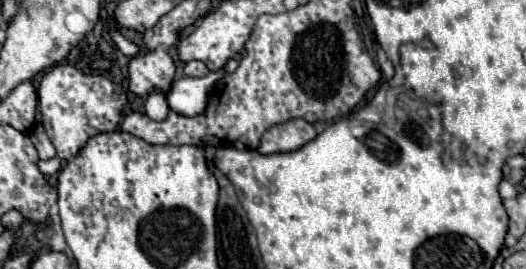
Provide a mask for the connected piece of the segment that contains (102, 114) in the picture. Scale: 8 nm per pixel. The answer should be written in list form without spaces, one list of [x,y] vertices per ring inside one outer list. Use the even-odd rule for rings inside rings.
[[[53,66],[37,88],[43,126],[49,140],[57,148],[57,158],[71,160],[87,144],[89,138],[103,132],[113,132],[121,120],[119,110],[125,102],[125,92],[117,88],[107,76],[95,72],[79,72],[75,66]],[[115,102],[117,106],[115,106]],[[111,116],[111,118],[109,118]]]

